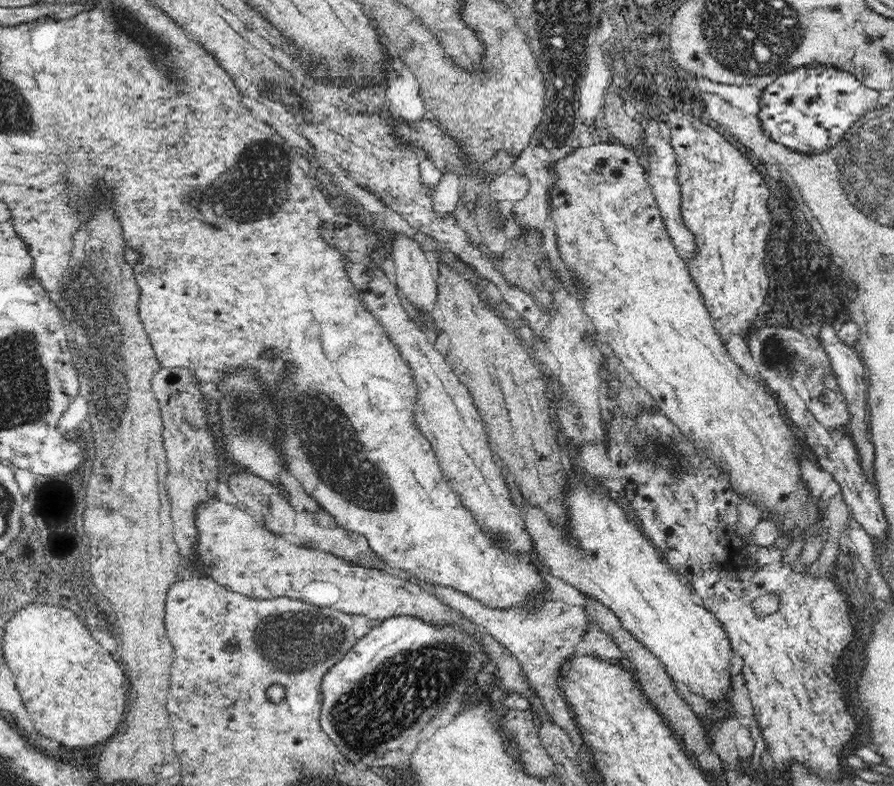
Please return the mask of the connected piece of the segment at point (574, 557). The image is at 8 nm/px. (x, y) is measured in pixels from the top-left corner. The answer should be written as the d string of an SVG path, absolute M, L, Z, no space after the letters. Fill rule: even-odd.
M513 484L510 486L514 501L526 511L526 520L530 527L530 535L533 536L539 561L554 576L562 578L581 592L587 592L597 596L606 606L616 610L616 614L622 620L623 625L630 630L642 644L645 644L664 664L667 673L676 682L682 682L692 694L707 700L707 704L722 704L733 691L732 680L735 679L730 672L732 656L734 656L732 641L724 630L720 619L710 612L695 598L694 591L689 584L680 581L677 574L661 556L659 549L641 534L640 530L628 521L625 510L611 494L594 493L590 487L581 484L577 489L572 488L570 498L570 517L576 535L581 540L581 546L585 555L580 557L572 545L557 532L543 516L542 512L531 508L523 501L523 498Z

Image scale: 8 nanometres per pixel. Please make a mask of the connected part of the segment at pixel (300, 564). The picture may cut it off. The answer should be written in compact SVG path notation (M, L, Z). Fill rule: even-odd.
M218 501L205 504L205 507L200 510L198 519L200 544L197 558L205 575L232 592L262 599L294 598L367 620L383 621L392 616L413 614L434 622L461 624L468 633L478 634L470 621L444 606L412 580L402 579L388 570L352 566L343 558L320 549L289 544L235 505Z

